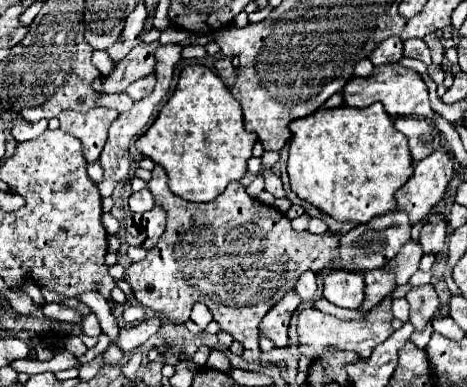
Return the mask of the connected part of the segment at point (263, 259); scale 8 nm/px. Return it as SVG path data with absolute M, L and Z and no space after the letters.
M161 166L153 168L151 180L147 182L147 190L153 194L155 204L165 210L167 226L163 238L159 238L155 248L151 248L141 262L133 262L125 272L125 280L133 288L135 300L145 308L161 312L175 324L187 322L191 306L195 302L203 302L213 312L213 318L221 326L221 330L233 334L235 340L243 344L245 348L243 360L249 364L259 362L261 356L259 336L257 336L257 326L261 318L275 306L275 302L279 302L289 290L295 288L301 272L305 270L315 272L315 254L323 254L321 258L327 262L327 266L349 272L367 272L383 268L391 258L397 256L401 246L411 240L411 228L413 228L411 220L407 218L407 212L397 210L377 216L369 224L359 224L345 236L333 236L329 232L311 234L307 230L295 232L291 228L289 218L285 218L273 206L249 198L241 182L231 182L231 186L227 186L227 190L219 194L213 202L191 204L169 190L167 174Z

